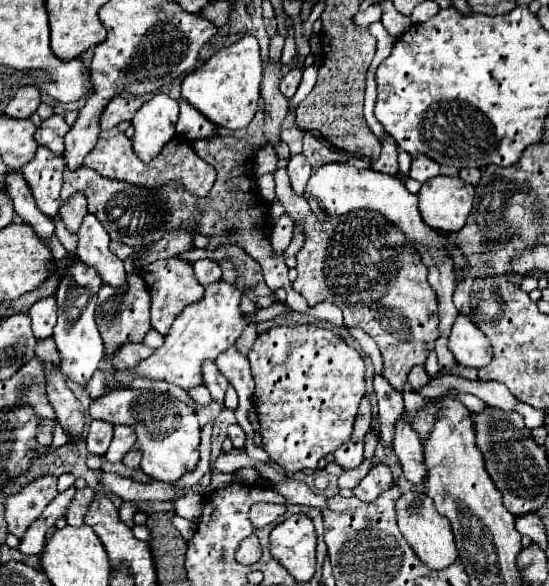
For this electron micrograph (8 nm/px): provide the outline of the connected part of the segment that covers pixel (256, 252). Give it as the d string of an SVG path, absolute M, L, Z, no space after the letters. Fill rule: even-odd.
M216 135L212 139L198 139L194 143L202 143L202 159L206 159L218 171L216 183L206 197L194 197L176 181L168 183L162 189L148 189L116 179L106 179L94 169L78 167L76 171L64 171L64 187L60 199L62 203L66 203L68 195L84 193L88 199L88 211L102 223L110 239L122 241L132 249L152 245L160 241L166 231L176 231L182 227L186 231L192 229L194 233L206 235L210 239L206 249L210 251L222 245L238 245L260 263L264 281L272 291L288 287L288 267L284 261L276 259L280 255L272 251L270 235L266 235L268 205L264 205L266 201L258 193L254 175L254 155L260 147L232 135Z

